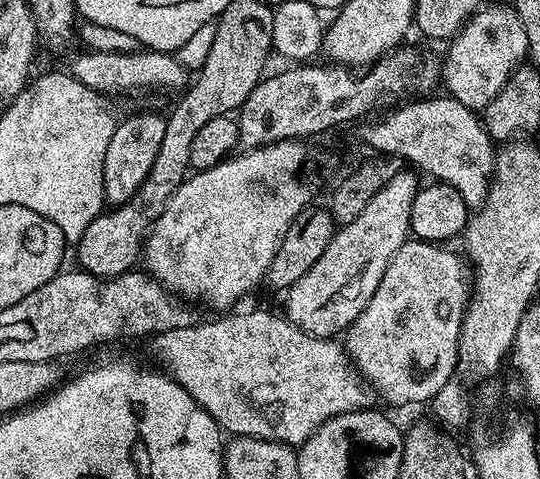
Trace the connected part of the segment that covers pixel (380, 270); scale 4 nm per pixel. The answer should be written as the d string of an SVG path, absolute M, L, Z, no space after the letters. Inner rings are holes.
M396 172L389 184L365 204L357 220L336 229L321 260L317 260L301 280L287 287L287 299L283 302L287 321L300 326L307 334L334 339L342 335L357 316L361 316L365 304L373 300L373 292L377 292L377 284L381 284L389 260L393 260L401 244L409 241L413 200L421 188L421 182L414 178L414 173L411 174Z

